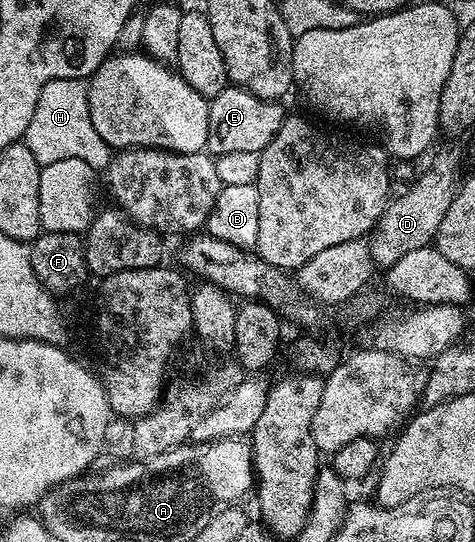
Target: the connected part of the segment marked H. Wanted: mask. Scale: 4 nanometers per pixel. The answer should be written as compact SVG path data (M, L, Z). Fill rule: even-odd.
M53 80L43 86L36 110L32 110L32 122L28 122L24 143L32 154L36 154L36 162L40 165L80 158L95 170L102 170L112 155L112 149L103 142L100 134L96 134L96 126L92 126L90 94L87 85L80 80Z

